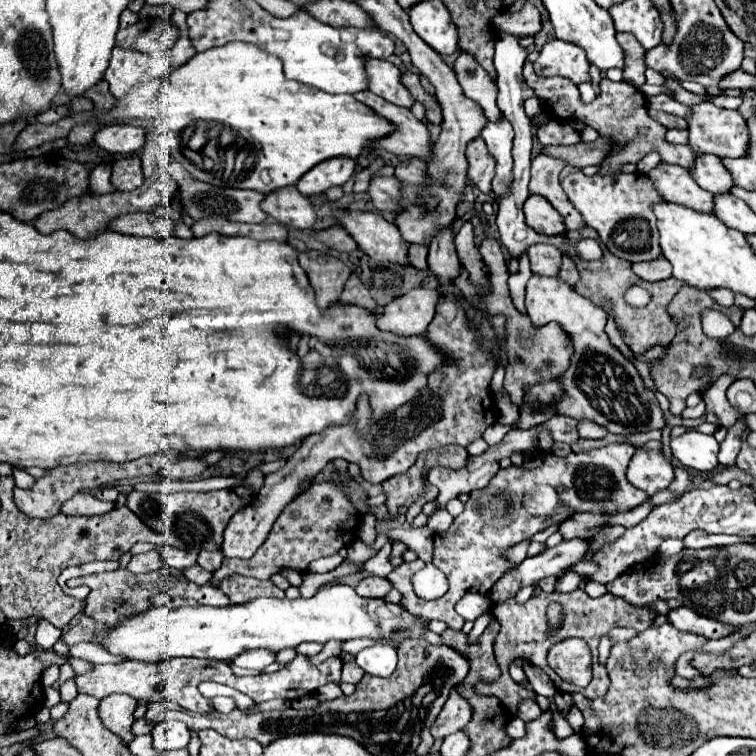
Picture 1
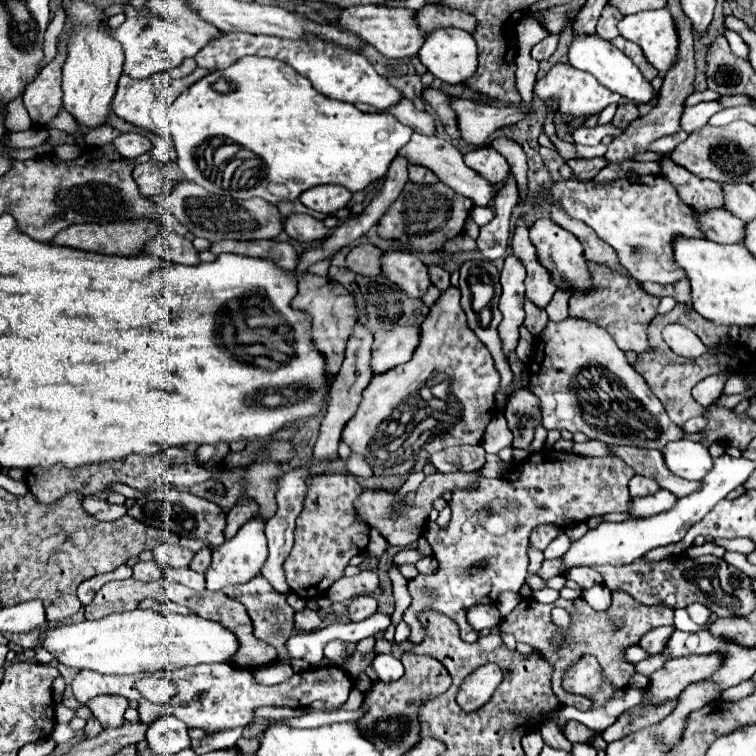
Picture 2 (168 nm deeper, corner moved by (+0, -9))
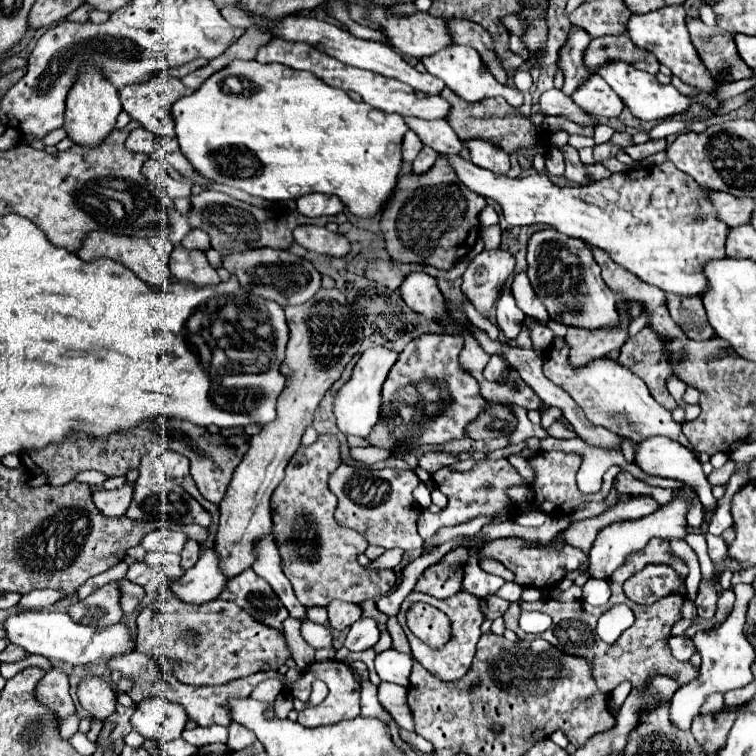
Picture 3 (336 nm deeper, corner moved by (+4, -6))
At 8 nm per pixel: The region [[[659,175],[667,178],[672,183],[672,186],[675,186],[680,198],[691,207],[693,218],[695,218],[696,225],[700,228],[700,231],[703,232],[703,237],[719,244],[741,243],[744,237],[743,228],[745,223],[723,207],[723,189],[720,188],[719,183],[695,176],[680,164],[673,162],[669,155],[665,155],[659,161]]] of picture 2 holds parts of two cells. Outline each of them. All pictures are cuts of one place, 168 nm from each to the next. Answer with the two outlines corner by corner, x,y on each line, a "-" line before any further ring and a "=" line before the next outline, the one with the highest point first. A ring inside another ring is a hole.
665,155
659,161
659,175
663,175
675,186
680,198
689,207
701,211
723,207
723,189
719,183
695,176
680,164
673,162
669,155
=
691,207
696,225
703,237
719,244
741,243
744,237
744,221
733,216
724,207
701,211

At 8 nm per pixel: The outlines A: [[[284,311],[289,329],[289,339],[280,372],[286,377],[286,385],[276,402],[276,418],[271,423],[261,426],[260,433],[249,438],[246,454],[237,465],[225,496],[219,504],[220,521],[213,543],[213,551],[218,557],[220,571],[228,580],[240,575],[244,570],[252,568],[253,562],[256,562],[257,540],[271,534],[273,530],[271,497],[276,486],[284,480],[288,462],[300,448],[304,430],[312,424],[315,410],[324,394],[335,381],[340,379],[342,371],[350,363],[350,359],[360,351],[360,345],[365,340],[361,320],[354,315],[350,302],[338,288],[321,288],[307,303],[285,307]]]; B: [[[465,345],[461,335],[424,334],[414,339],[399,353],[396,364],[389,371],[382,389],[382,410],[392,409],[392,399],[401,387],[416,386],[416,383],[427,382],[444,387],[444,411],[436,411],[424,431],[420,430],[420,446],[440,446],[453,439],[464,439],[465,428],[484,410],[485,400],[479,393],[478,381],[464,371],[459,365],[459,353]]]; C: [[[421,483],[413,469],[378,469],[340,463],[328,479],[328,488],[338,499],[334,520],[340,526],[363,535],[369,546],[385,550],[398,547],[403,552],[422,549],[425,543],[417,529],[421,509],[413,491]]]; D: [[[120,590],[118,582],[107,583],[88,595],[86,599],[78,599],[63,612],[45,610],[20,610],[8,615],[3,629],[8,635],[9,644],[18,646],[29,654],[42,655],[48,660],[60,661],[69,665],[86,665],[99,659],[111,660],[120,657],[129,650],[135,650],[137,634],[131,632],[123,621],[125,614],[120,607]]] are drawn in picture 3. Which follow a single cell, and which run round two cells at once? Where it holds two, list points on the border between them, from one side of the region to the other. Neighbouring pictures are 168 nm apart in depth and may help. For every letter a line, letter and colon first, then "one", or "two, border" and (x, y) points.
A: one
B: one
C: one
D: two, border (63, 611), (74, 621), (93, 626), (107, 626), (122, 621)

